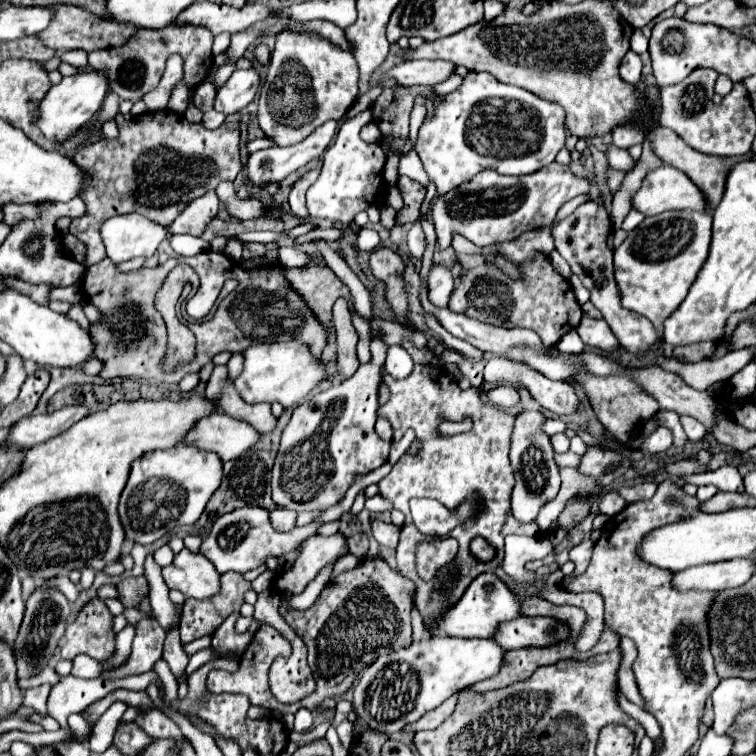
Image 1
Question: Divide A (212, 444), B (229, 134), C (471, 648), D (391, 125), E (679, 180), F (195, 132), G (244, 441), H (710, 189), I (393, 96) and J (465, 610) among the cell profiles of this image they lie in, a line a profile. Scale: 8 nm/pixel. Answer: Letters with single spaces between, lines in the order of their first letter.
A G
B F
C
D I
E
H
J

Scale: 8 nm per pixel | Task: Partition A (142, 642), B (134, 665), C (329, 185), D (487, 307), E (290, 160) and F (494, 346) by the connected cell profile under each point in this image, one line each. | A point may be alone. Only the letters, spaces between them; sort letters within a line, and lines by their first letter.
A B
C
D
E
F

